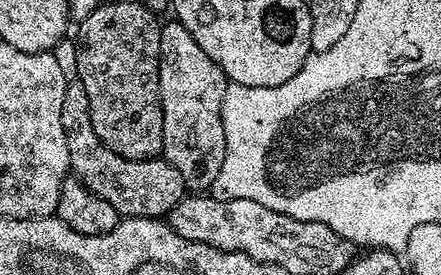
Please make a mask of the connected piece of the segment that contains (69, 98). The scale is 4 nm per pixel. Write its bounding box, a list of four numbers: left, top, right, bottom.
[62,82,186,219]

